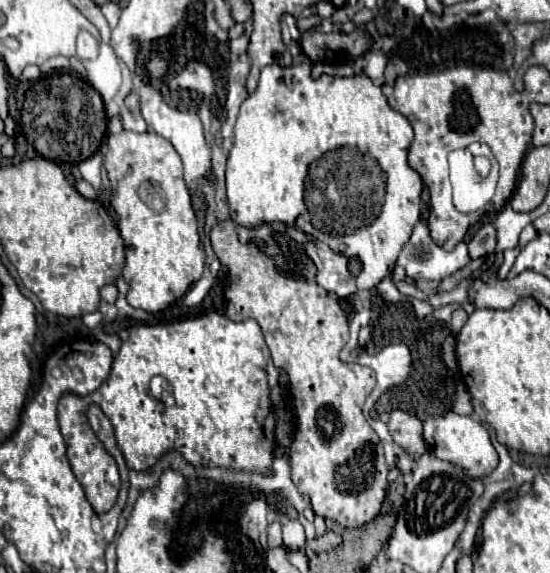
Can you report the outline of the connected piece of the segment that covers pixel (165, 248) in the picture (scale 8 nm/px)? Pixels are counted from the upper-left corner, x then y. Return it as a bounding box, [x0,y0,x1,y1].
[104,130,206,312]

